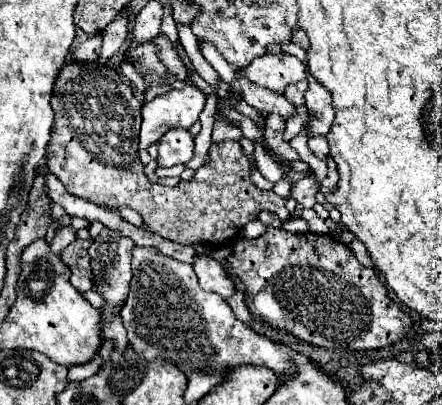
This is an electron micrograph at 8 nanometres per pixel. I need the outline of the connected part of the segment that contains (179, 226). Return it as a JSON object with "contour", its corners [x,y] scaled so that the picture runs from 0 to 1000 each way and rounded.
{"contour":[[[154,133],[149,163],[127,188],[113,257],[122,272],[104,380],[113,425],[167,484],[244,514],[290,509],[308,519],[326,543],[326,563],[367,588],[403,602],[457,598],[475,602],[475,612],[498,612],[534,593],[552,553],[593,519],[620,523],[633,543],[656,538],[643,514],[647,489],[575,459],[561,395],[538,351],[484,351],[473,370],[475,398],[452,410],[430,447],[407,447],[398,464],[344,454],[312,395],[321,257],[253,158],[181,158]]]}

